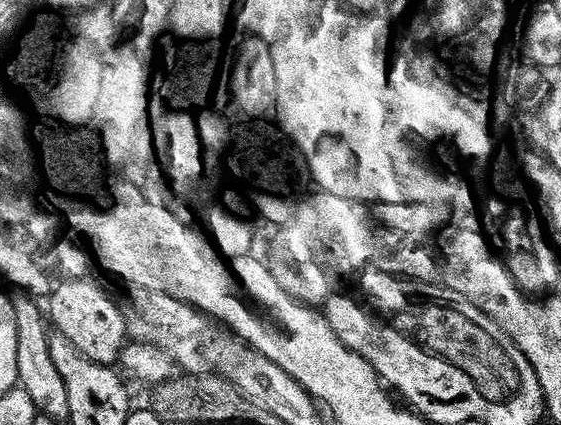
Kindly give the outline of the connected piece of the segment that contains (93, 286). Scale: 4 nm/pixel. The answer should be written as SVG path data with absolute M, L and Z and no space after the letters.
M93 277L59 281L59 286L57 283L44 299L44 314L52 327L53 333L66 340L72 348L76 348L76 352L80 352L85 358L101 366L114 366L121 359L122 347L127 345L128 342L126 322L122 319L119 305L115 305L94 281Z

